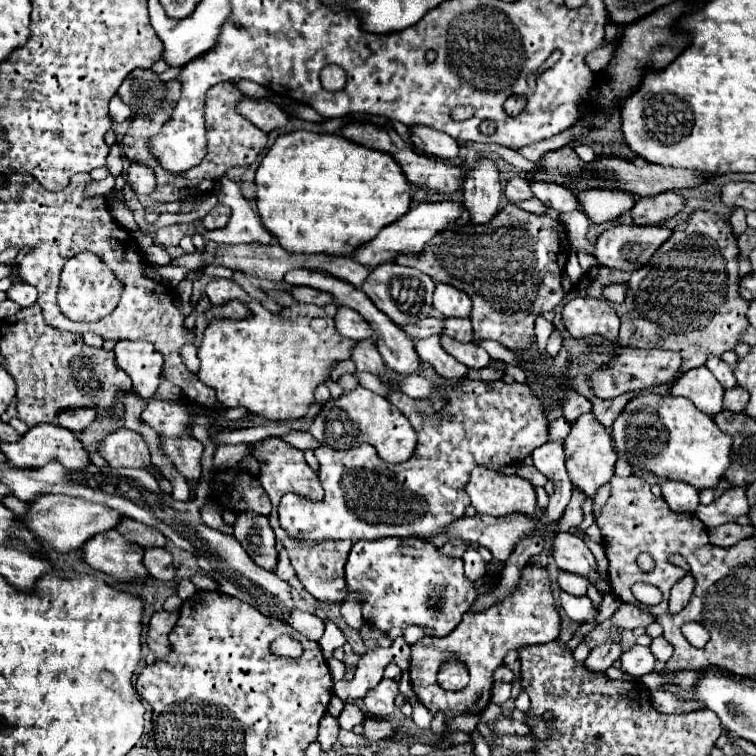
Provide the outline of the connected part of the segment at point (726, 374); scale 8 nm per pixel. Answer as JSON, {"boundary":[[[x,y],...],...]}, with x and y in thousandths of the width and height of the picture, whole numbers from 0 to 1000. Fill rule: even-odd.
{"boundary":[[[938,471],[938,476],[935,476],[933,484],[943,492],[943,497],[951,503],[951,508],[954,508],[959,516],[967,516],[967,513],[975,511],[975,503],[972,503],[972,497],[970,497],[967,484],[959,481],[954,474],[948,474],[948,471]]]}

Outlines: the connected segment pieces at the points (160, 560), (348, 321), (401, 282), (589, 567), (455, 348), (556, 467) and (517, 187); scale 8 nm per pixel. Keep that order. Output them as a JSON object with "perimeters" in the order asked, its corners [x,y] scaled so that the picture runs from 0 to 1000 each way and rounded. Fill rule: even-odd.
{"perimeters":[[[[197,725],[192,728],[192,749],[197,754],[197,759],[208,767],[229,767],[234,759],[234,751],[229,746],[229,735],[221,725]]],[[[456,405],[448,407],[448,413],[443,418],[443,429],[446,429],[446,437],[456,447],[464,447],[470,452],[493,444],[493,437],[491,437],[488,426],[475,413],[470,413],[464,407],[456,407]]],[[[512,347],[512,349],[504,349],[496,357],[491,357],[491,362],[480,373],[478,384],[522,429],[546,429],[554,421],[565,421],[567,413],[573,410],[573,397],[570,394],[573,394],[575,373],[565,362],[560,362],[554,357],[538,354],[538,352],[528,352],[522,347]]],[[[734,706],[731,714],[731,738],[745,757],[774,762],[795,786],[811,786],[803,765],[792,762],[790,741],[774,717],[761,706]]],[[[583,444],[583,458],[589,460],[589,466],[594,466],[602,476],[607,476],[610,481],[615,481],[618,487],[626,487],[626,489],[636,489],[636,487],[644,487],[644,481],[649,479],[647,468],[636,460],[636,458],[628,458],[626,452],[620,455],[610,455],[594,444]]],[[[726,582],[718,590],[713,590],[705,601],[705,614],[708,619],[724,630],[724,635],[731,638],[734,653],[726,656],[726,667],[721,675],[721,696],[726,690],[734,690],[742,685],[745,675],[750,672],[750,664],[755,661],[755,635],[747,622],[747,601],[745,601],[745,585],[742,582]]],[[[681,233],[681,235],[676,235],[676,238],[671,241],[671,246],[668,246],[668,259],[671,259],[673,267],[689,267],[689,265],[700,265],[700,262],[705,259],[705,254],[702,254],[702,246],[697,243],[694,235]]]]}

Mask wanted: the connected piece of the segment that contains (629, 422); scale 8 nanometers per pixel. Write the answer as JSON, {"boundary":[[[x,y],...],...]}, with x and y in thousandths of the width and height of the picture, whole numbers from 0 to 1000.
{"boundary":[[[843,524],[827,537],[808,571],[819,606],[829,608],[840,622],[909,638],[922,648],[946,646],[967,614],[967,577],[954,571],[940,550],[925,545],[909,526]]]}

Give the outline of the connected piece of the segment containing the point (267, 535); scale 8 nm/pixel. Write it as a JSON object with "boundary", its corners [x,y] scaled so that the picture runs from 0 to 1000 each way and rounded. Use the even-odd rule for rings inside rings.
{"boundary":[[[316,677],[308,693],[308,706],[319,717],[319,722],[332,733],[332,741],[351,751],[364,754],[366,749],[366,725],[364,725],[364,706],[356,696],[356,688],[343,680]]]}

